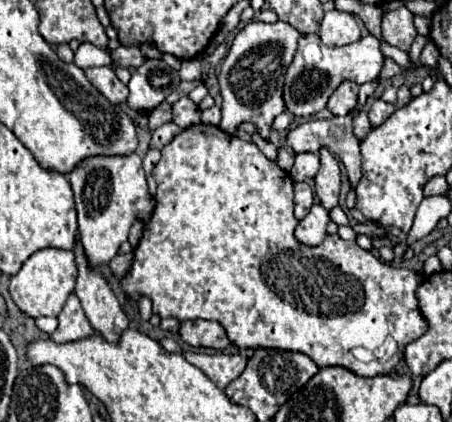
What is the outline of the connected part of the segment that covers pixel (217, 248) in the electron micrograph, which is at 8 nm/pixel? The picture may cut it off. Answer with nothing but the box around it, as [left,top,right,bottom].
[120,123,428,377]

